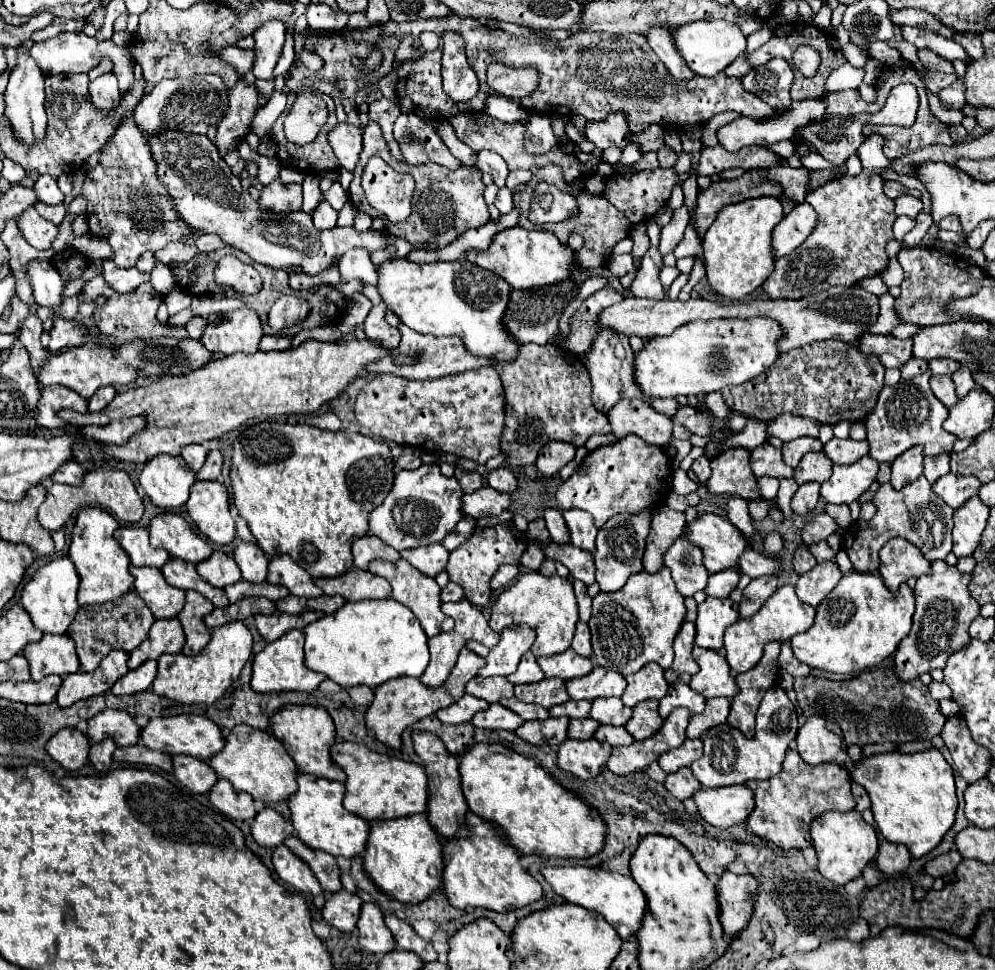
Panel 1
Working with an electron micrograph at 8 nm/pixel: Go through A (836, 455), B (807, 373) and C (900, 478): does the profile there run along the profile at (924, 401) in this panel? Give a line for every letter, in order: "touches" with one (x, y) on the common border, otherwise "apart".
A: touches (868, 445)
B: touches (874, 405)
C: touches (908, 449)

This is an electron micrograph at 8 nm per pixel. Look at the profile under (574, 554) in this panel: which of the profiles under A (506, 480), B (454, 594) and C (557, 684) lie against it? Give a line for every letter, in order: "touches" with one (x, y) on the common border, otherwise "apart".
A: apart
B: apart
C: apart

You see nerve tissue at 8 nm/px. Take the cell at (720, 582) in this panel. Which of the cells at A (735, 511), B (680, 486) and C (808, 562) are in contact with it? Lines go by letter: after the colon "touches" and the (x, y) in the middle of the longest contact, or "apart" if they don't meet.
A: apart
B: apart
C: apart

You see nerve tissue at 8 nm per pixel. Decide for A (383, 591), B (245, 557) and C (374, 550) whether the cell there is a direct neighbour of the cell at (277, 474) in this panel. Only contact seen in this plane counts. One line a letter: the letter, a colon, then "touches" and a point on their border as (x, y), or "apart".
A: touches (335, 575)
B: touches (262, 548)
C: touches (351, 548)

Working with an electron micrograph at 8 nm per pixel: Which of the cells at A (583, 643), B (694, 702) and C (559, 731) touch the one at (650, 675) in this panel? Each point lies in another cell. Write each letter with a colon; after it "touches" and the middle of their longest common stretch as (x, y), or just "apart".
A: apart
B: touches (666, 693)
C: apart

